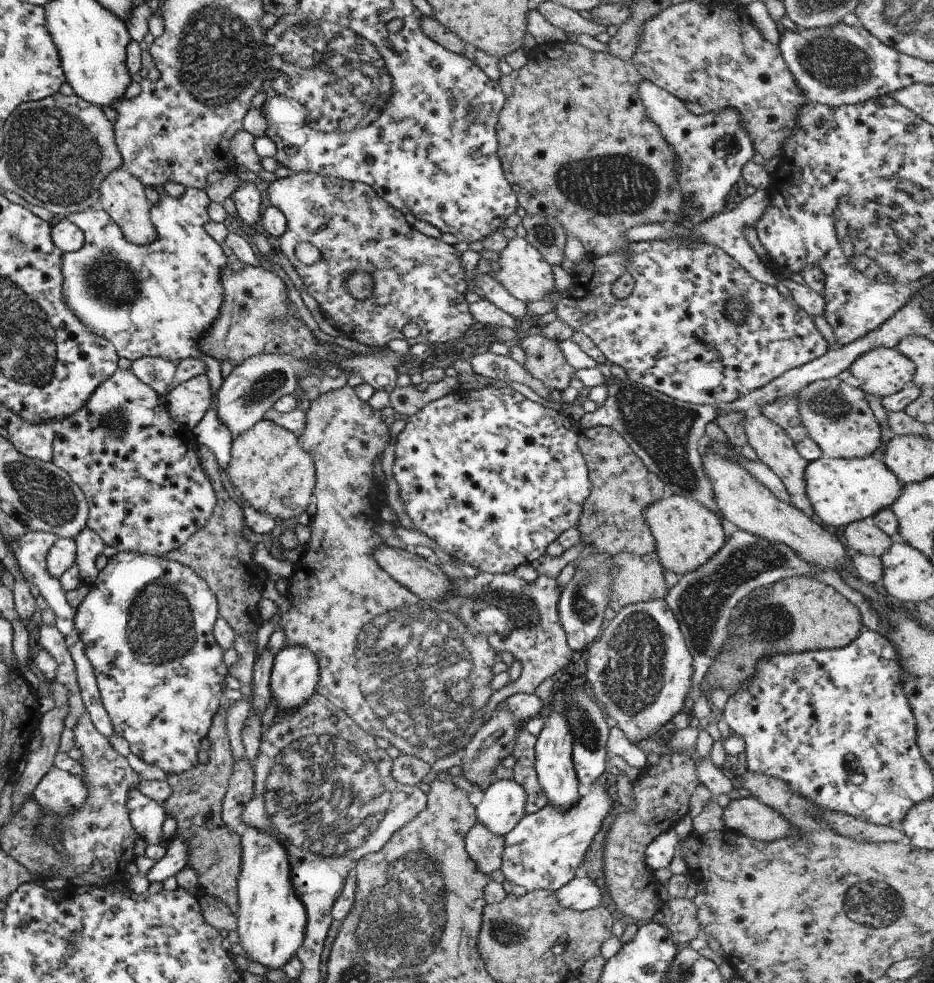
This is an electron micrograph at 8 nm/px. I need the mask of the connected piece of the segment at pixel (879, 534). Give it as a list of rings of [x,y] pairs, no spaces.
[[[864,519],[846,525],[845,545],[854,553],[881,557],[892,546],[890,536],[884,534],[873,522]]]

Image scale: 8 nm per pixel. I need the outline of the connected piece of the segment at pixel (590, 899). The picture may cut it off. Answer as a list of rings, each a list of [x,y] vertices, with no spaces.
[[[574,877],[566,886],[556,891],[556,898],[562,908],[570,908],[578,912],[601,906],[600,888],[590,877]]]

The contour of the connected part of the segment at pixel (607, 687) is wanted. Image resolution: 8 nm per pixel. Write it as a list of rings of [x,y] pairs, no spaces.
[[[665,600],[639,602],[622,608],[586,653],[589,657],[583,680],[587,688],[605,715],[616,721],[616,728],[620,728],[634,746],[643,739],[657,738],[670,728],[676,714],[687,710],[692,693],[693,658],[680,625]]]

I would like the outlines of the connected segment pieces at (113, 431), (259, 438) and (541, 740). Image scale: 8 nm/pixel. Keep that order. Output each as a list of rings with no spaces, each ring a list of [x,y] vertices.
[[[118,367],[118,370],[116,370],[108,380],[104,380],[104,382],[94,390],[94,394],[88,397],[88,402],[86,402],[78,412],[74,412],[72,416],[68,416],[68,418],[64,418],[64,420],[56,423],[55,428],[56,436],[54,436],[54,442],[52,444],[51,461],[58,466],[58,468],[65,470],[66,474],[69,474],[73,482],[84,492],[89,506],[87,526],[101,536],[102,540],[104,540],[104,544],[113,546],[118,552],[135,552],[155,557],[166,557],[170,551],[180,548],[188,538],[194,536],[198,528],[204,528],[206,522],[210,520],[218,500],[212,483],[202,468],[197,450],[194,450],[194,448],[198,446],[194,444],[194,440],[190,440],[190,436],[182,436],[180,424],[173,421],[168,414],[165,397],[161,397],[159,394],[156,394],[150,386],[140,382],[140,379],[135,374],[132,374],[131,370],[124,370]]]
[[[266,419],[233,441],[226,472],[244,502],[281,521],[299,517],[313,500],[316,477],[312,457],[300,448],[296,433]]]
[[[556,705],[556,709],[552,710],[544,720],[544,727],[537,736],[535,744],[536,752],[536,774],[538,782],[544,794],[546,794],[547,802],[552,804],[558,810],[568,810],[574,804],[580,802],[580,794],[578,793],[578,777],[574,770],[572,758],[572,745],[574,738],[572,730],[564,718],[564,712]]]

